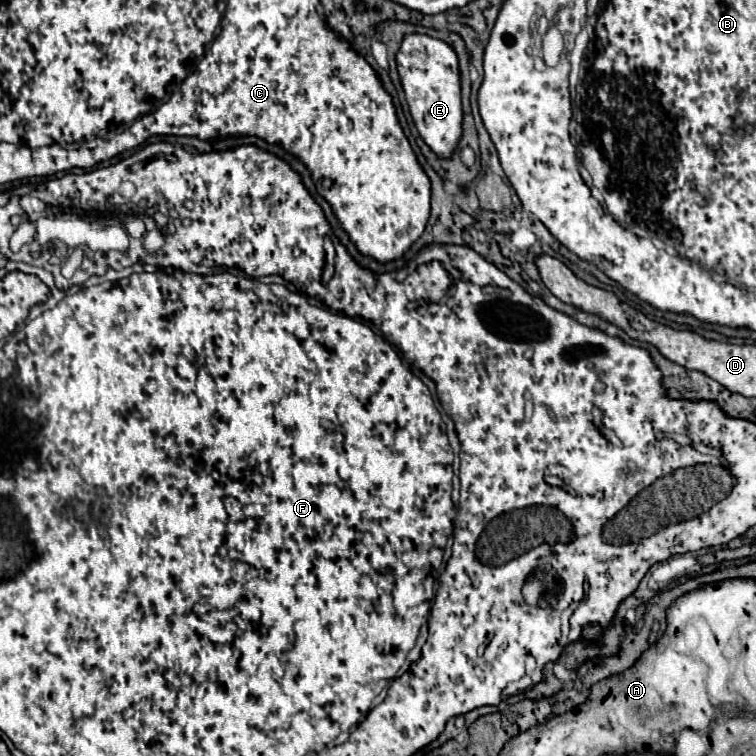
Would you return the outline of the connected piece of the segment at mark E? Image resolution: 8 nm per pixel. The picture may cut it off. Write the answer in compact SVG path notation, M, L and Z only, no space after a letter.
M407 35L403 39L401 53L396 57L396 63L411 117L423 141L435 153L447 157L455 149L457 139L461 137L461 115L463 115L459 67L455 51L439 39L427 35Z

